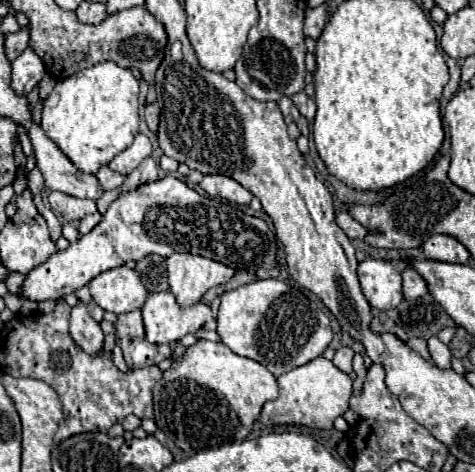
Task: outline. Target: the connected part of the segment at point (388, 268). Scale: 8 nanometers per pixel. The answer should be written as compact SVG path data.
M364 260L358 264L358 278L362 292L372 308L390 310L402 302L400 270L388 260Z

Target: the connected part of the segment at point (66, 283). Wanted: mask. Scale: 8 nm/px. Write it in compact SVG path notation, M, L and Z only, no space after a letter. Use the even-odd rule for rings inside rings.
M168 174L162 180L142 184L114 200L102 216L102 222L94 226L90 234L80 236L78 242L50 256L44 264L40 264L40 268L28 272L18 296L34 302L64 298L66 294L74 294L86 286L98 274L124 266L128 260L138 262L150 254L168 258L174 252L208 256L216 262L228 264L236 272L256 272L258 268L268 270L276 266L278 240L262 218L250 216L238 206L200 196L180 178Z

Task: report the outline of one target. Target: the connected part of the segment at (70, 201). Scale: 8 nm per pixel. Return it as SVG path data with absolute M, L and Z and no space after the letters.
M52 192L48 196L52 210L62 216L66 222L76 222L82 220L86 214L94 214L96 212L96 202L94 200L82 200L82 198L74 198L62 192Z

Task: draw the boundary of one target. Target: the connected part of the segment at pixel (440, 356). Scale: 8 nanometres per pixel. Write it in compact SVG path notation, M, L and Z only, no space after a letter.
M436 336L428 338L428 352L432 356L432 360L440 366L440 368L450 368L450 350L446 344L442 344Z

